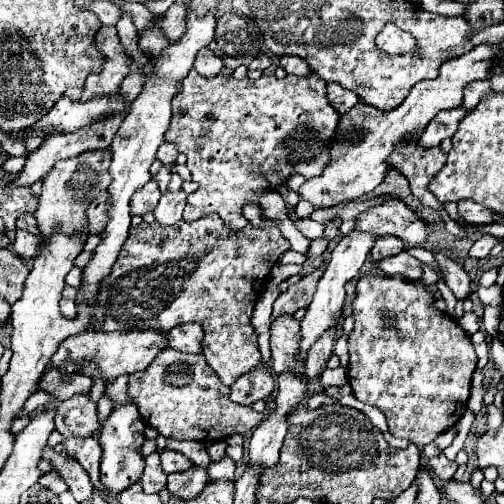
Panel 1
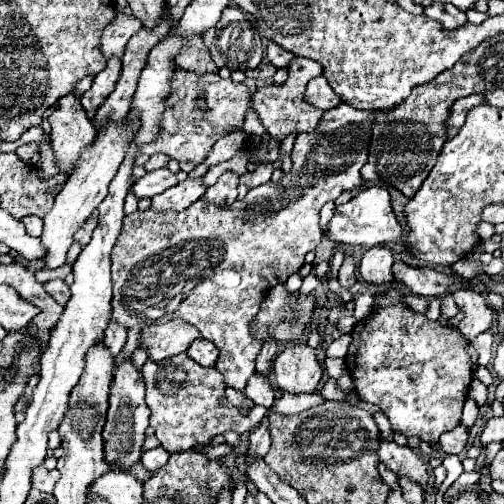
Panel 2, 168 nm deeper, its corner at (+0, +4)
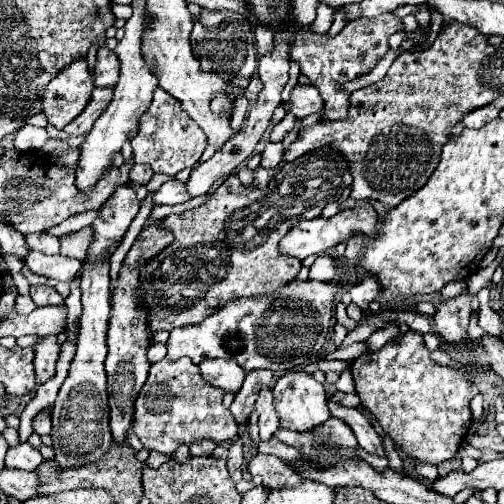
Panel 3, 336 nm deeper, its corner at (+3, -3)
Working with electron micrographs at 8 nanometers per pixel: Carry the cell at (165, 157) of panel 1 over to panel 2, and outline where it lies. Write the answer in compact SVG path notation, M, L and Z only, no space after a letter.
M158 153L158 155L152 155L148 161L146 161L146 165L144 165L144 169L146 171L154 171L154 169L162 169L162 167L166 167L168 165L168 161L170 161L170 157L166 157L164 153Z

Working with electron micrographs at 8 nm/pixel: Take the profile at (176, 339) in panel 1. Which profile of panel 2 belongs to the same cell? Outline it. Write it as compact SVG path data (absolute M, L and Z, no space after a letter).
M202 339L202 341L194 341L194 345L190 347L190 353L188 357L198 361L202 367L214 367L216 365L216 359L218 359L220 351L214 343Z

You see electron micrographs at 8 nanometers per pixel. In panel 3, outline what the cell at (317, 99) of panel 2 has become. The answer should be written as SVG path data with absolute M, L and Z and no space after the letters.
M309 84L309 86L295 86L289 98L289 110L293 112L293 116L297 118L305 118L309 114L323 114L323 98L319 96L319 90Z

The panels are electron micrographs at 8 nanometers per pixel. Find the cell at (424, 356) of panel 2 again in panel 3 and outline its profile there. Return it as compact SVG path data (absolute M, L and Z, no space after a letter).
M409 330L393 340L389 340L381 350L367 352L351 362L351 374L355 378L355 392L365 408L369 408L383 430L401 446L401 456L419 460L425 464L439 464L451 460L457 448L461 446L465 434L471 428L471 410L469 402L479 392L471 382L465 382L463 376L447 366L439 366L429 358L429 350L423 342L423 334Z

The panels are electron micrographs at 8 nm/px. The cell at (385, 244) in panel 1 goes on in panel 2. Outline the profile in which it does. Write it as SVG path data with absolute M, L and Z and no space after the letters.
M372 247L364 253L360 261L360 275L368 283L392 283L394 273L392 273L392 263L394 263L394 253L382 247Z

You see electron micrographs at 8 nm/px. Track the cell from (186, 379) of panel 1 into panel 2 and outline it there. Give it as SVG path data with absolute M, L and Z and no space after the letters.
M184 353L158 363L146 361L142 375L146 381L146 405L152 411L150 425L154 427L160 445L168 453L182 453L190 451L196 445L206 445L214 435L222 435L224 431L236 431L240 435L248 433L256 429L256 425L260 425L268 413L266 407L256 405L250 415L242 417L238 413L238 407L228 405L228 399L224 395L224 377L216 369L198 365Z

